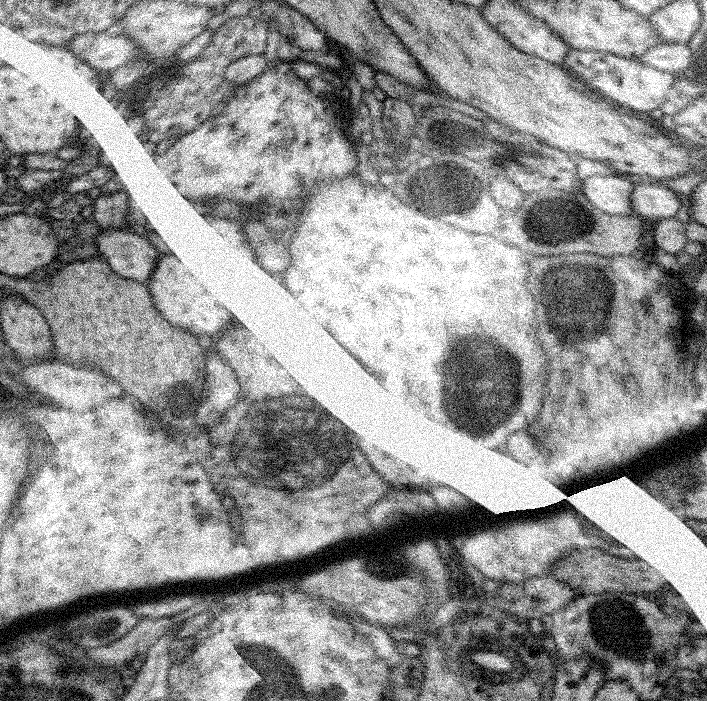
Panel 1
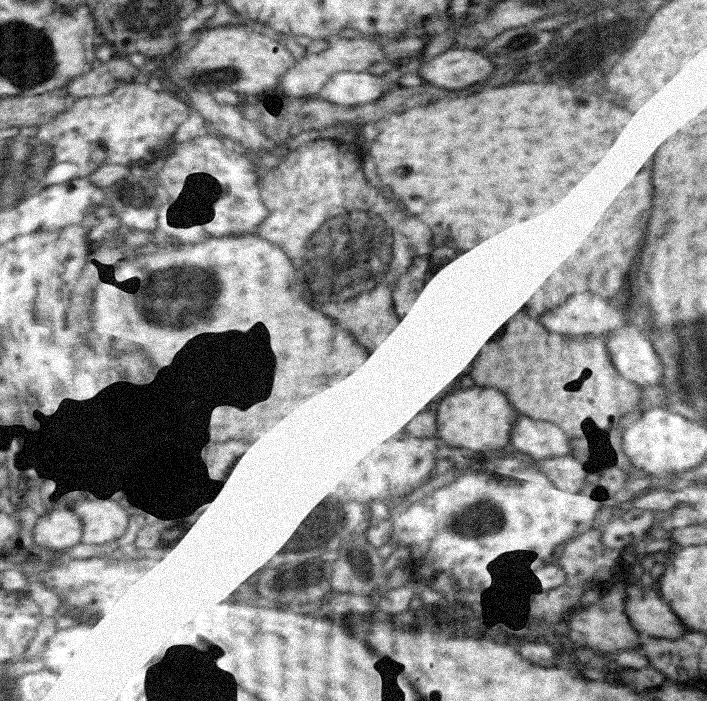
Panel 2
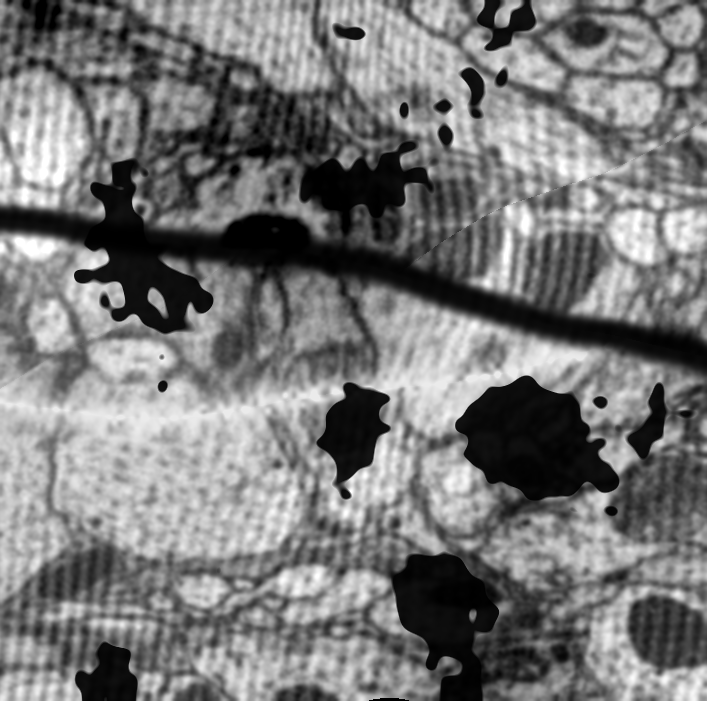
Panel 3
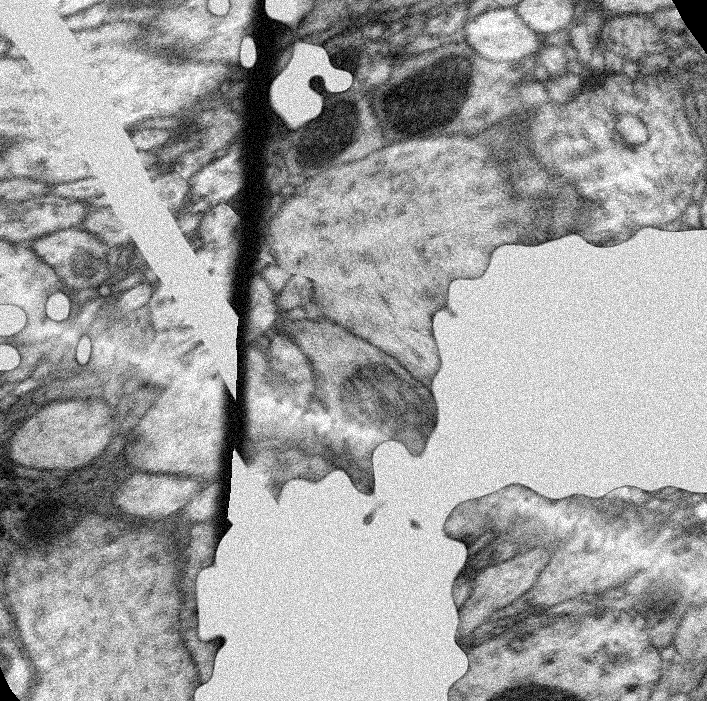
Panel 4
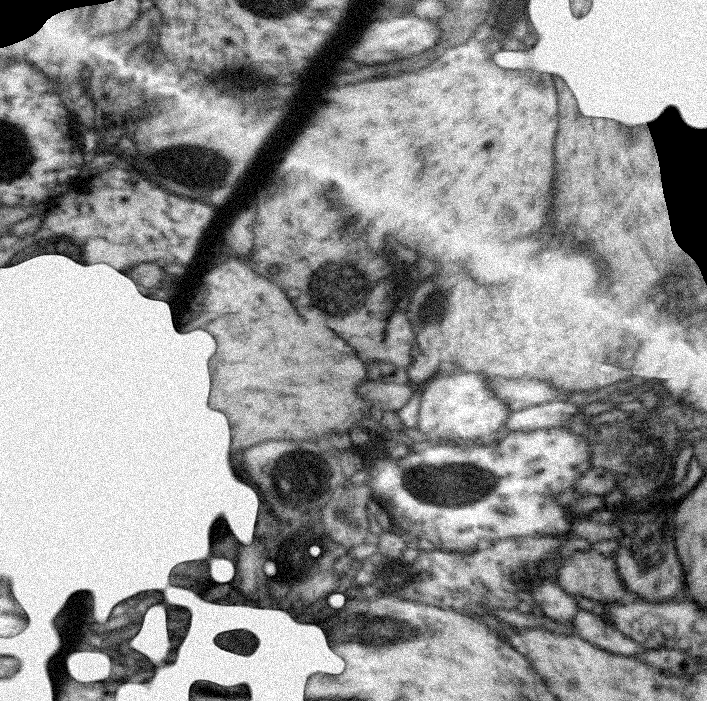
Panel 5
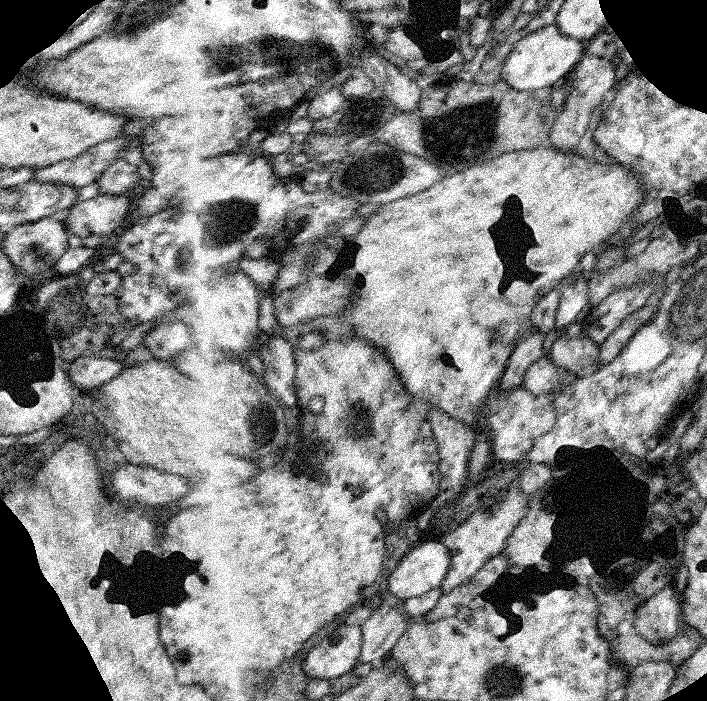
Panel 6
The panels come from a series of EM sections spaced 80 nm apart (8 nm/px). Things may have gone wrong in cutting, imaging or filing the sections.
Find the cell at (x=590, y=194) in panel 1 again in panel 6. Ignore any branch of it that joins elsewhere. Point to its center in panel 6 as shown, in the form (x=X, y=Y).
(x=540, y=58)

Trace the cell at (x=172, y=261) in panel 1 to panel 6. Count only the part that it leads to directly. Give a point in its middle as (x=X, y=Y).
(x=224, y=312)

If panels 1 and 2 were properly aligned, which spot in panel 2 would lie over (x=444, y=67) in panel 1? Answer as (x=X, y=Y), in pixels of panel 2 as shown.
(x=309, y=639)

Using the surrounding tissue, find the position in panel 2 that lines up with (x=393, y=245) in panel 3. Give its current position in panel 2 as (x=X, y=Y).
(x=351, y=538)

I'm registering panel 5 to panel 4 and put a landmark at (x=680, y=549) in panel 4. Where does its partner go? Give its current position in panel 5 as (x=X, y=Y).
(x=118, y=109)

